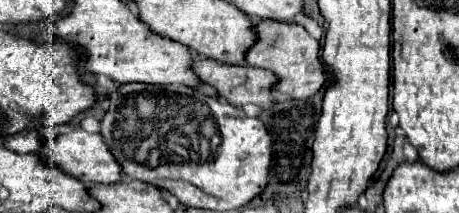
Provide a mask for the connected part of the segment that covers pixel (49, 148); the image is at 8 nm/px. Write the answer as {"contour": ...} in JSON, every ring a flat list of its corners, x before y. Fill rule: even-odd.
{"contour":[[82,126,72,128,68,134,58,134,50,140,46,140,40,154,46,162,60,168,64,174,70,174,70,176,78,178,84,184,94,184,94,182,110,184,110,182,118,182,122,178,120,176,120,164,110,154,102,136,100,134,90,134]]}

